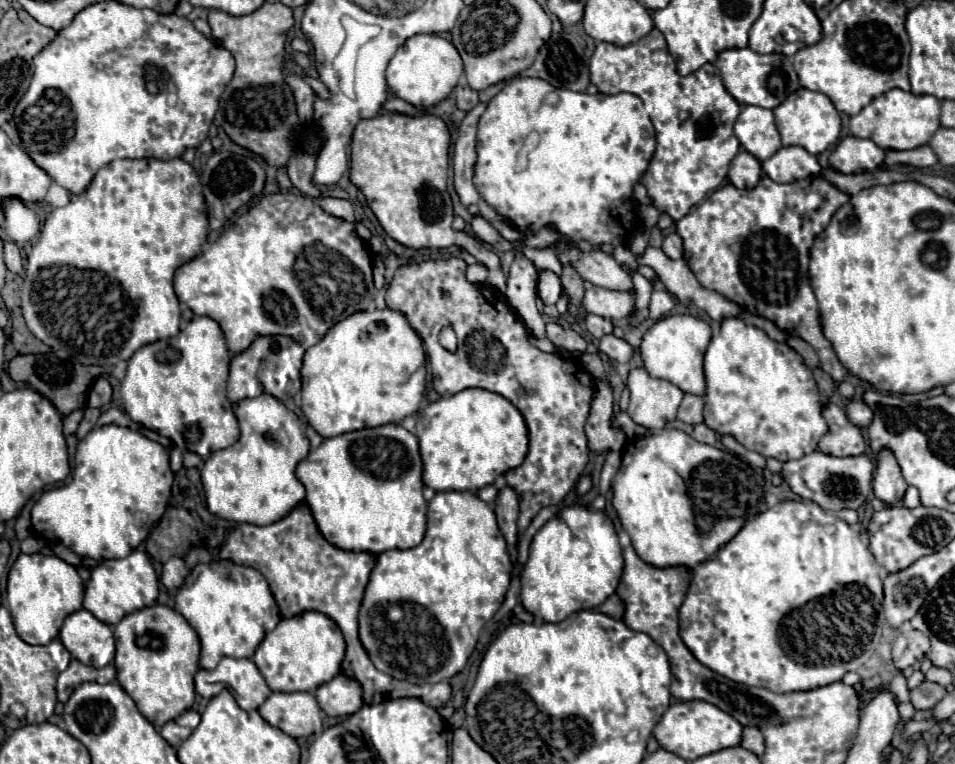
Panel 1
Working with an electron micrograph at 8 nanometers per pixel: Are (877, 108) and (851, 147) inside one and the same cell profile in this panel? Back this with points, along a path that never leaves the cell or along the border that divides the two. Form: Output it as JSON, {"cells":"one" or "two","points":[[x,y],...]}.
{"cells":"two","points":[[848,133],[850,135],[856,136],[857,138],[873,140],[873,142],[877,144],[877,146],[884,148],[886,151]]}

